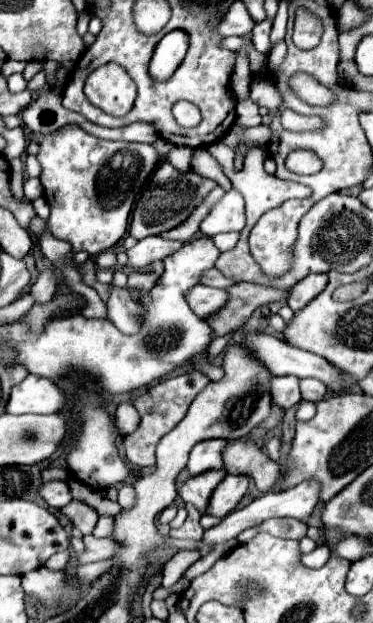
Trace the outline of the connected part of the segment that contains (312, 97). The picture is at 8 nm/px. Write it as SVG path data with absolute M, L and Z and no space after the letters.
M294 73L288 79L288 87L290 91L294 91L302 101L306 101L308 105L330 105L334 103L334 93L324 87L318 79L314 79L312 75L306 73Z

